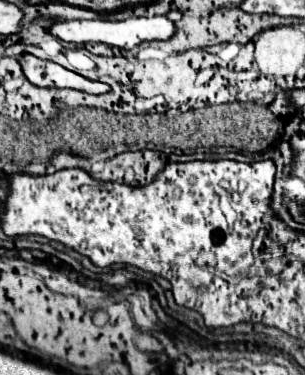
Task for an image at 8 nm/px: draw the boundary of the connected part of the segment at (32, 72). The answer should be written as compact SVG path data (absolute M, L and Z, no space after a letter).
M24 55L20 63L22 63L24 75L28 77L28 81L38 87L60 87L60 89L70 87L70 89L92 93L92 95L102 95L102 93L110 91L110 87L106 83L90 81L74 71L64 69L62 65L56 65L52 61L44 61L44 59L36 59L34 55Z

